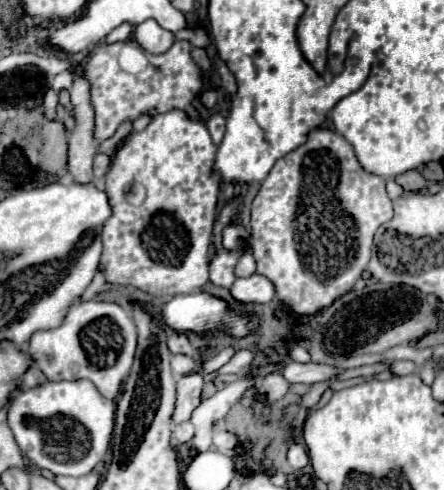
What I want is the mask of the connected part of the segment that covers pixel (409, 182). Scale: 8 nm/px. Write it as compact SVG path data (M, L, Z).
M413 169L413 171L407 171L407 173L403 173L403 175L397 175L395 181L397 181L405 191L421 191L421 189L427 187L425 177L423 177L419 171L415 171L415 169Z

